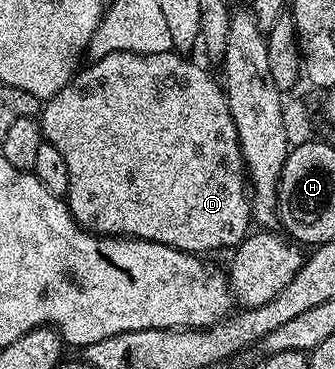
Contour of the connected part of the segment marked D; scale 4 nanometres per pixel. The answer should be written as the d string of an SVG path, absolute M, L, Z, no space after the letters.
M120 51L91 60L85 67L79 68L74 78L68 82L56 96L49 98L41 106L40 124L45 144L56 147L60 155L64 155L64 163L68 167L70 186L65 200L99 201L106 209L77 209L73 210L76 223L90 233L99 235L117 235L119 237L137 237L139 241L151 241L179 249L195 255L210 255L213 249L233 250L246 234L252 229L252 214L250 212L250 193L246 164L240 151L236 123L232 123L232 115L228 111L226 91L221 84L206 69L201 69L194 61L185 61L183 54L169 51L160 54L138 54Z

